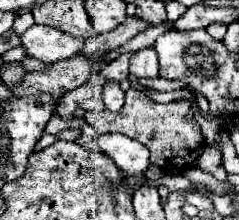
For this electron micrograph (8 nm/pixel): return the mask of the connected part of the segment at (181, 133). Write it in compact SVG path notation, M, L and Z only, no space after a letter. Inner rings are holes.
M129 89L127 97L125 97L125 105L121 107L121 111L113 113L113 111L101 111L101 113L85 113L85 119L89 115L89 123L95 127L95 131L99 135L103 133L123 133L129 135L131 139L147 145L147 149L151 151L151 161L157 163L163 169L171 169L171 167L181 167L187 169L193 159L203 151L203 135L199 125L197 127L189 127L189 123L185 123L185 107L189 107L189 99L183 101L171 101L171 103L155 103L151 99L147 99L141 91L137 89Z

